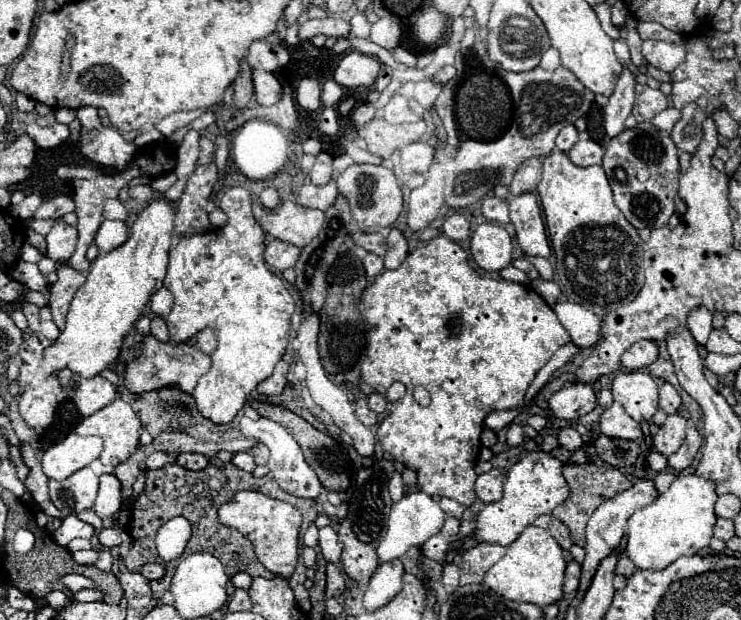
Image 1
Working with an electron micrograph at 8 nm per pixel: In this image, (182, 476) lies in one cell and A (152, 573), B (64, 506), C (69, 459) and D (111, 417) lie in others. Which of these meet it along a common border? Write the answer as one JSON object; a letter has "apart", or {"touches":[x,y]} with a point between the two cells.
{"A":{"touches":[146,563]},"B":"apart","C":"apart","D":"apart"}

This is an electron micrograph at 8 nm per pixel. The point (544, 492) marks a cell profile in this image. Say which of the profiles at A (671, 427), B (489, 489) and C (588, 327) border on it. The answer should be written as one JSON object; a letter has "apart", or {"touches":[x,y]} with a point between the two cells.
{"A":"apart","B":{"touches":[502,493]},"C":"apart"}

